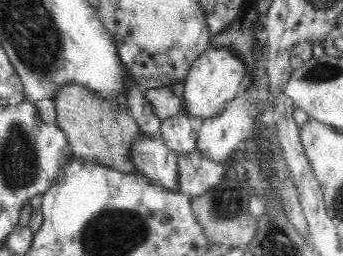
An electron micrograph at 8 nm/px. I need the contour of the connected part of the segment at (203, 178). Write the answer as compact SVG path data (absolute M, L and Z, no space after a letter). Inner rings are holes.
M201 151L181 154L177 162L179 171L179 193L191 197L208 192L221 183L227 174L227 162L215 162L203 157Z

